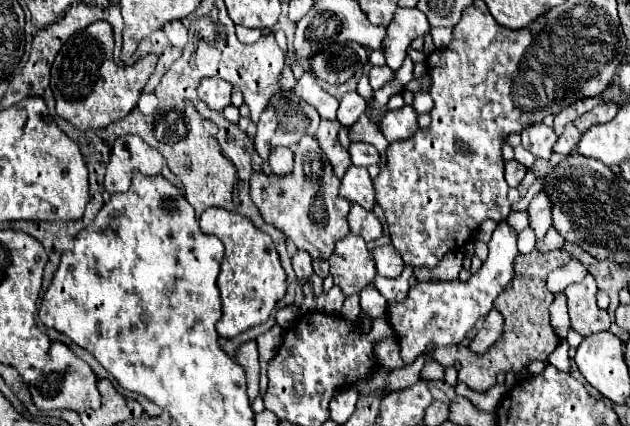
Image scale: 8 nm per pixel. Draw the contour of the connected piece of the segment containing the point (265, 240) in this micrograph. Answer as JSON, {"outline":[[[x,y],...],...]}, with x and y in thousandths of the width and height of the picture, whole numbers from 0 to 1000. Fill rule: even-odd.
{"outline":[[[352,486],[327,491],[317,509],[317,538],[330,552],[343,552],[359,585],[346,646],[346,678],[352,697],[352,749],[343,758],[346,786],[365,796],[403,763],[422,758],[432,725],[454,688],[454,641],[429,552],[413,542],[394,509]]]}

